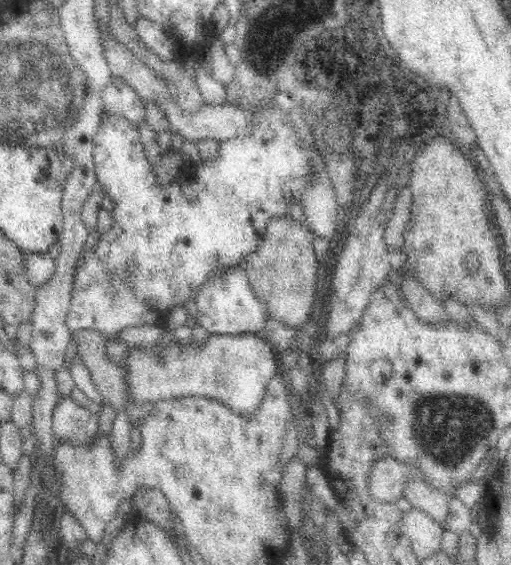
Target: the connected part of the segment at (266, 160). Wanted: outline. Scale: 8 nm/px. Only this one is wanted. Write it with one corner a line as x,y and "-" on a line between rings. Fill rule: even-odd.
269,109
269,111
265,111
265,113
255,113
254,129
256,130
252,134
248,136
237,136
236,138
232,137
222,142
220,155
212,162
200,166
186,162
177,180
167,185
167,187
163,187
157,186
152,164
149,163
143,152
139,132
131,128
131,126
127,124
125,118
107,116
101,120
102,122
94,137
94,168
96,169
98,186
101,186
101,189
104,189
104,191
106,191
105,193
115,202
113,211
114,223
111,228
100,235
98,241
94,243
94,248
88,251
85,250
81,256
79,265
77,265
76,272
74,273
72,297
65,319
65,326
67,326
67,330
69,330
71,335
73,332
79,330
98,329
103,334
104,340
109,342
112,339
113,333
117,333
117,331
121,331
121,329
125,329
125,327
135,325
157,325
159,319
161,319
163,315
167,315
171,307
175,307
175,305
182,306
187,299
191,297
195,298
195,293
199,291
199,287
205,283
205,279
207,279
215,269
222,269
225,271
227,267
235,267
243,261
245,255
253,253
253,251
261,245
261,239
263,239
267,221
271,221
273,217
282,217
287,214
286,206
289,196
293,195
297,203
299,203
301,191
303,191
303,187
305,187
305,183
307,183
307,173
311,171
311,168
309,168
311,167
311,162
309,162
311,154
301,146
301,142
297,140
293,128
285,122
285,115
283,115
281,111

